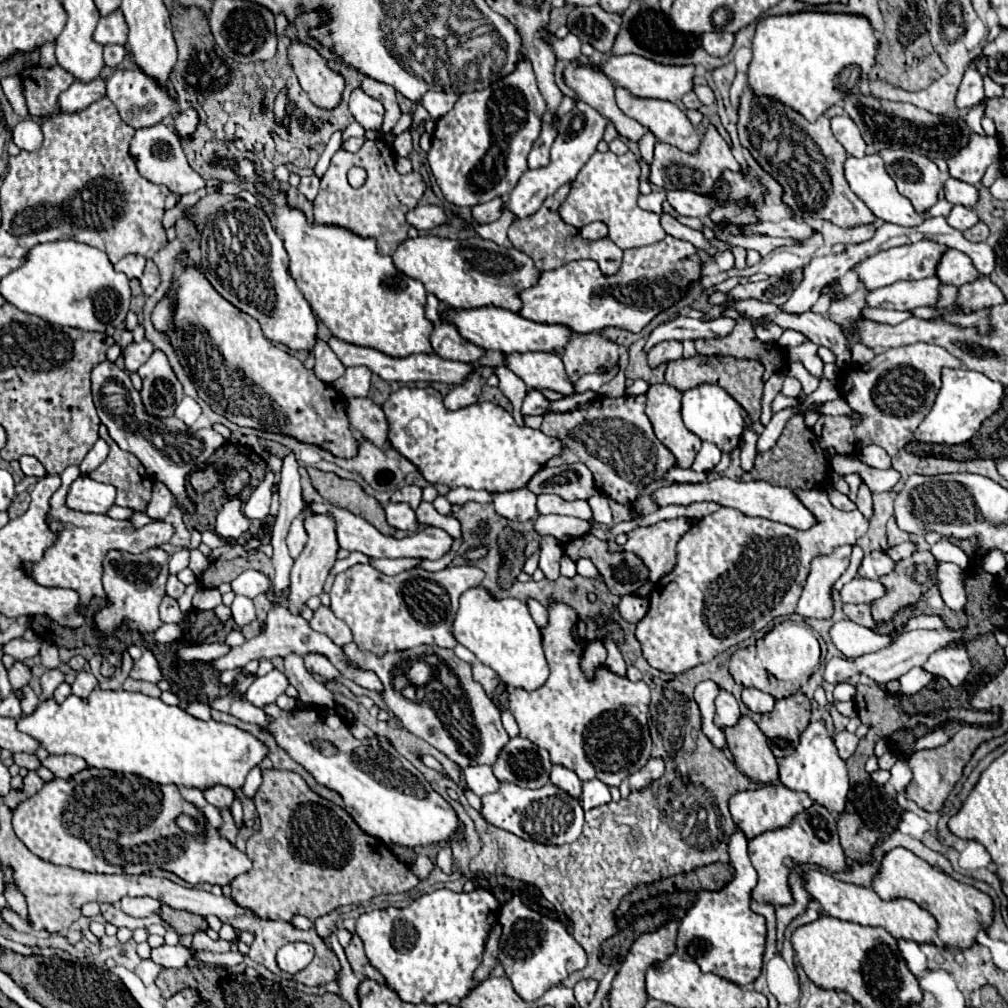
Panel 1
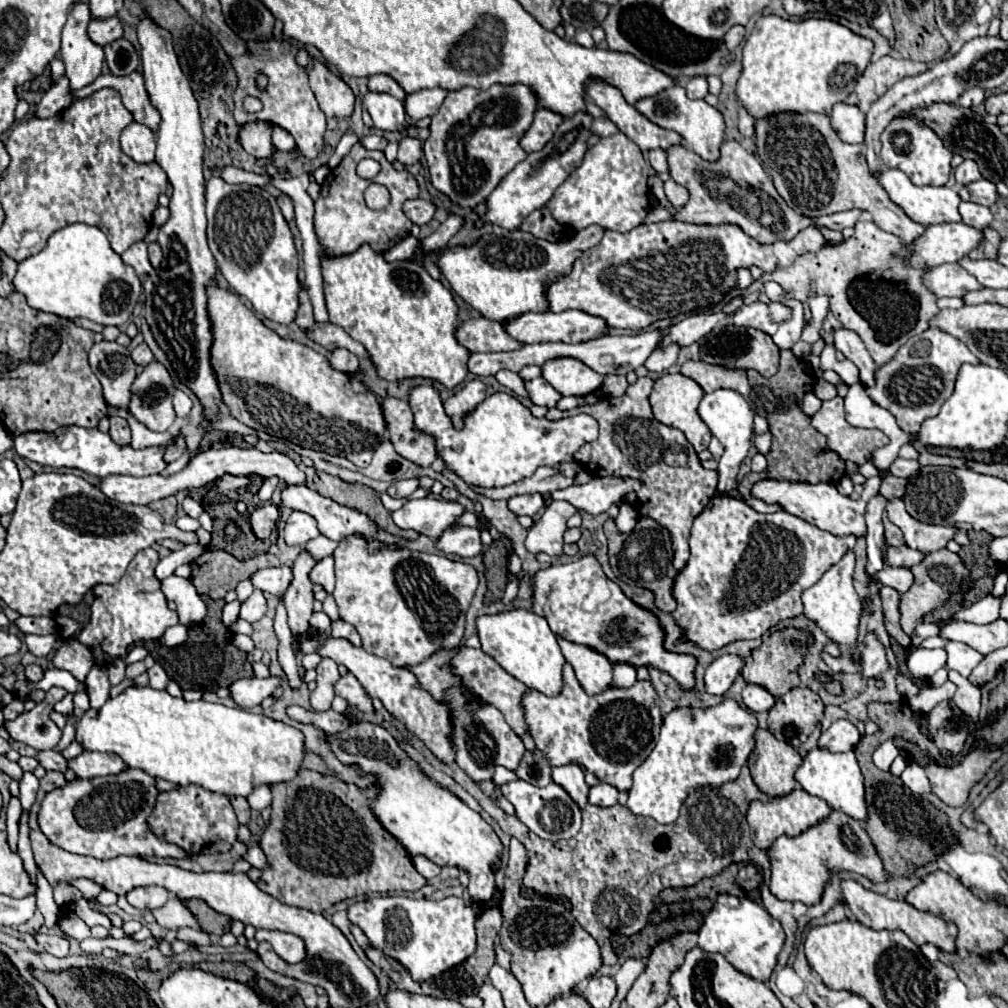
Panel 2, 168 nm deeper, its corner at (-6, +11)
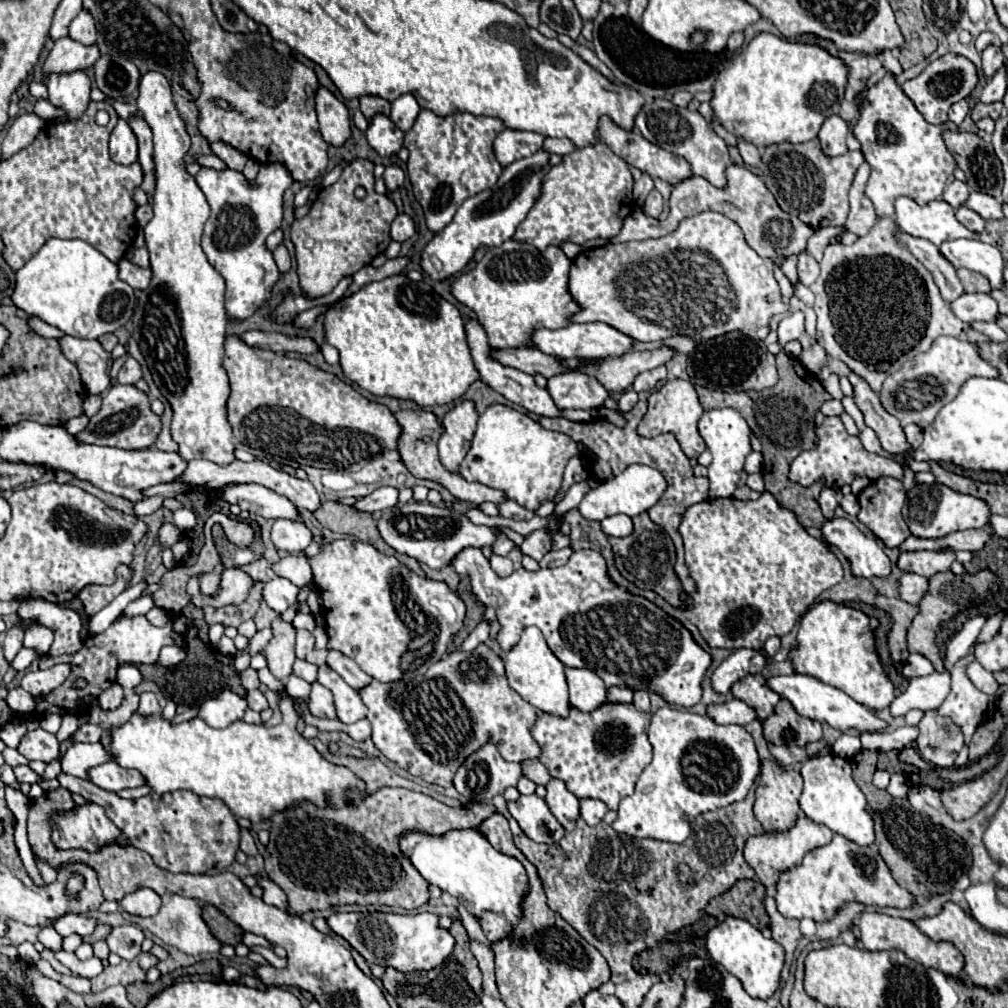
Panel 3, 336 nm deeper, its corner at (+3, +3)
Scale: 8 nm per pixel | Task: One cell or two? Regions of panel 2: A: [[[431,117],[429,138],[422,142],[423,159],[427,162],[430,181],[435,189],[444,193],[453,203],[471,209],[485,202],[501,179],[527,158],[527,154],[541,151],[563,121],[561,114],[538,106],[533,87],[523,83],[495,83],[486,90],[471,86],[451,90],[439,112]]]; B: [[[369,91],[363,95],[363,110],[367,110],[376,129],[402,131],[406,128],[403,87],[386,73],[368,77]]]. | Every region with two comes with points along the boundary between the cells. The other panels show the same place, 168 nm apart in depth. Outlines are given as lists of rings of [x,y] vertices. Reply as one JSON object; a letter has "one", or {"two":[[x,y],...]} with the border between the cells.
{"A":{"two":[[538,106],[530,126],[520,138],[520,145],[528,153]]},"B":{"two":[[369,90],[386,92],[403,102]]}}

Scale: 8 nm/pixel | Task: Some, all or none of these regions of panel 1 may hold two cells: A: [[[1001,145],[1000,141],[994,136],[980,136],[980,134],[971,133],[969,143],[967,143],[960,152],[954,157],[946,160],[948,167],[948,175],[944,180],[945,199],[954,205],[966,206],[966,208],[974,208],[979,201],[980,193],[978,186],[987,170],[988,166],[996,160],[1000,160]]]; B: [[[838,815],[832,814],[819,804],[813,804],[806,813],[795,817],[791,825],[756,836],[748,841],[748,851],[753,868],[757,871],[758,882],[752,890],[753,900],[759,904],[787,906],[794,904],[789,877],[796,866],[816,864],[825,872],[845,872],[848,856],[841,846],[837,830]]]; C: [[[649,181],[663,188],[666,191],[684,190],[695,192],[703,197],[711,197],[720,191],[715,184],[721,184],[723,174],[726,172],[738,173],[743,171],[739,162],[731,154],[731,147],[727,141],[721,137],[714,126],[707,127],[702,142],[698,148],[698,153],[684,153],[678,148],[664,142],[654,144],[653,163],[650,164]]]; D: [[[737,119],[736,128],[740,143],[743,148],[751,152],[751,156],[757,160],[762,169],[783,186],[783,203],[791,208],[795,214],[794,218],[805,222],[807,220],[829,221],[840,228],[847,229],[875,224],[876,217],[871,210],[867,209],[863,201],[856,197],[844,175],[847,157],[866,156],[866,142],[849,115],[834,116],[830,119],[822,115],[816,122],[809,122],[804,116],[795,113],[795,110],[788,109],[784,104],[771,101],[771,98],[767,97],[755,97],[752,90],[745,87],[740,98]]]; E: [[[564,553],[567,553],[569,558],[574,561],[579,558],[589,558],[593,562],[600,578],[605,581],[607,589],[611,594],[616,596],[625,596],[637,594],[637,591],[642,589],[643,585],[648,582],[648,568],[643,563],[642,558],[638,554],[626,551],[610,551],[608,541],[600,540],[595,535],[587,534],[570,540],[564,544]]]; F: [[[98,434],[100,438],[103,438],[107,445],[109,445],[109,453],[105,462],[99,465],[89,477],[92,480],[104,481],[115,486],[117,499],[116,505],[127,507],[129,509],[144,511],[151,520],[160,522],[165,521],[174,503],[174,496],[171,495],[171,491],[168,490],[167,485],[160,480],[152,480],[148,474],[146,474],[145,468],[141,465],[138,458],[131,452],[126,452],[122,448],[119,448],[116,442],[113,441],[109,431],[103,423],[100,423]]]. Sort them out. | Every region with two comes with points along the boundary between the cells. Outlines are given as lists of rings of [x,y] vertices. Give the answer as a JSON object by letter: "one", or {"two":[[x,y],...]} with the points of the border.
{"A":{"two":[[947,176],[949,175],[977,186]]},"B":"one","C":"one","D":{"two":[[830,119],[829,127],[833,137],[850,156]]},"E":"one","F":{"two":[[153,480],[151,482],[151,499],[144,510]]}}

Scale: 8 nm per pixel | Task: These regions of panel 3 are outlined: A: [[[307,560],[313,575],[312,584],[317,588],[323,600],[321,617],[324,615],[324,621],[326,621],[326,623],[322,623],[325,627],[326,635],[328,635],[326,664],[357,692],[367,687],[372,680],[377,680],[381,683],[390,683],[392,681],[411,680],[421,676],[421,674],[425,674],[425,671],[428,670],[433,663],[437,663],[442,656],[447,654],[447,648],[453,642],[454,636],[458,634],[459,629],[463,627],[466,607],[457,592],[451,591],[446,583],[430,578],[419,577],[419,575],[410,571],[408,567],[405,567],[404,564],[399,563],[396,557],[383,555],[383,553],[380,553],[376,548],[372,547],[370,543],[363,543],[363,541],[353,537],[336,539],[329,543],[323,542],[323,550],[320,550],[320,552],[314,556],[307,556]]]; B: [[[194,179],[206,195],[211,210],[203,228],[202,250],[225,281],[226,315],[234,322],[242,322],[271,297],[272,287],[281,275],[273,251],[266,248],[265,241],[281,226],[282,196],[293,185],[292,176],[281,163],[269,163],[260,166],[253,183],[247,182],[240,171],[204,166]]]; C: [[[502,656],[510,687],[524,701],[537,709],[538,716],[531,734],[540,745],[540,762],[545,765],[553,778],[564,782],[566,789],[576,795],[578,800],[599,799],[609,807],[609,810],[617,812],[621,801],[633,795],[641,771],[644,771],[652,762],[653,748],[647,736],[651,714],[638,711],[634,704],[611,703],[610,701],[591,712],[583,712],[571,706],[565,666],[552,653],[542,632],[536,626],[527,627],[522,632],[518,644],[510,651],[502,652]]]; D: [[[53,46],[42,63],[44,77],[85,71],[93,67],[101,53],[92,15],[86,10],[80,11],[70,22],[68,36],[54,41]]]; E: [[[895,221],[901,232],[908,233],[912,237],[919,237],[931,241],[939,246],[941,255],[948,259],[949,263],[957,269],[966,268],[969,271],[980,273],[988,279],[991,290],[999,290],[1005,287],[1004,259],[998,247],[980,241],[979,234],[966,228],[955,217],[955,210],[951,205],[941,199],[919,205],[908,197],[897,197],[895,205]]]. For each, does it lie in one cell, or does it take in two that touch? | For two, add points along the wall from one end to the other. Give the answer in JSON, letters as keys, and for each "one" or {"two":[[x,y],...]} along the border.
{"A":{"two":[[327,650],[339,650],[373,679]]},"B":"one","C":{"two":[[571,706],[565,717],[537,710]]},"D":{"two":[[68,36],[86,45],[96,44]]},"E":{"two":[[978,238],[954,238],[946,240],[939,246]]}}

